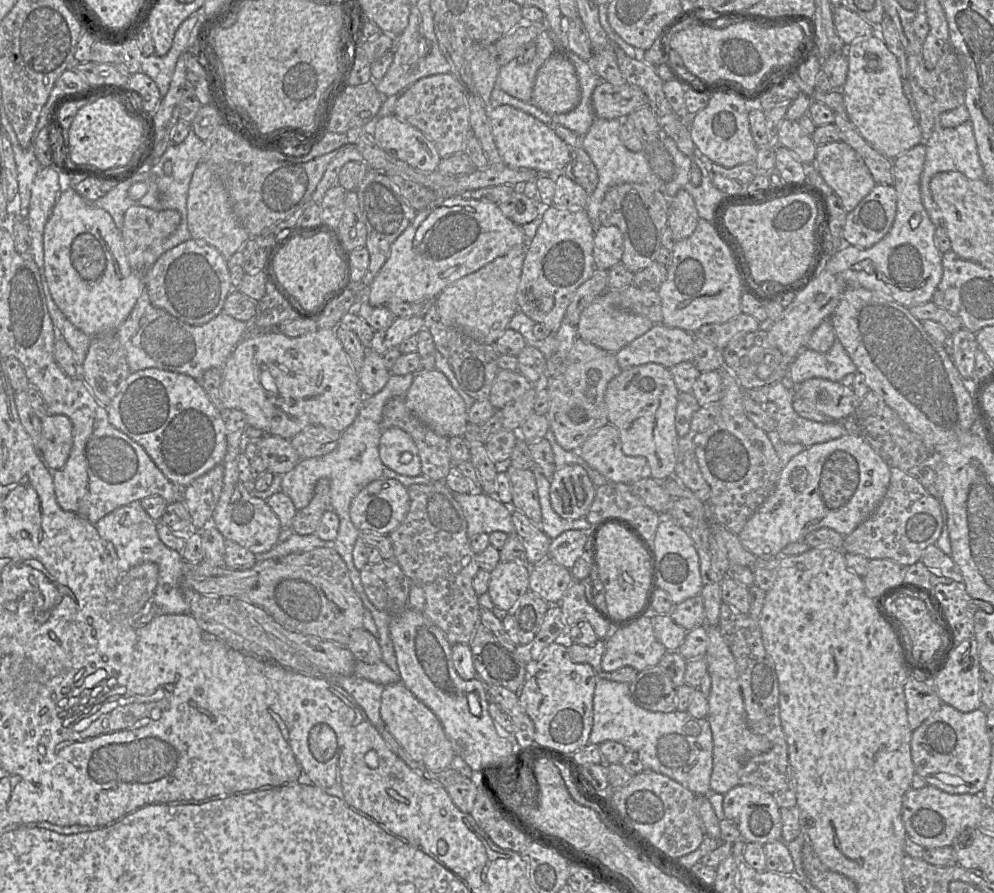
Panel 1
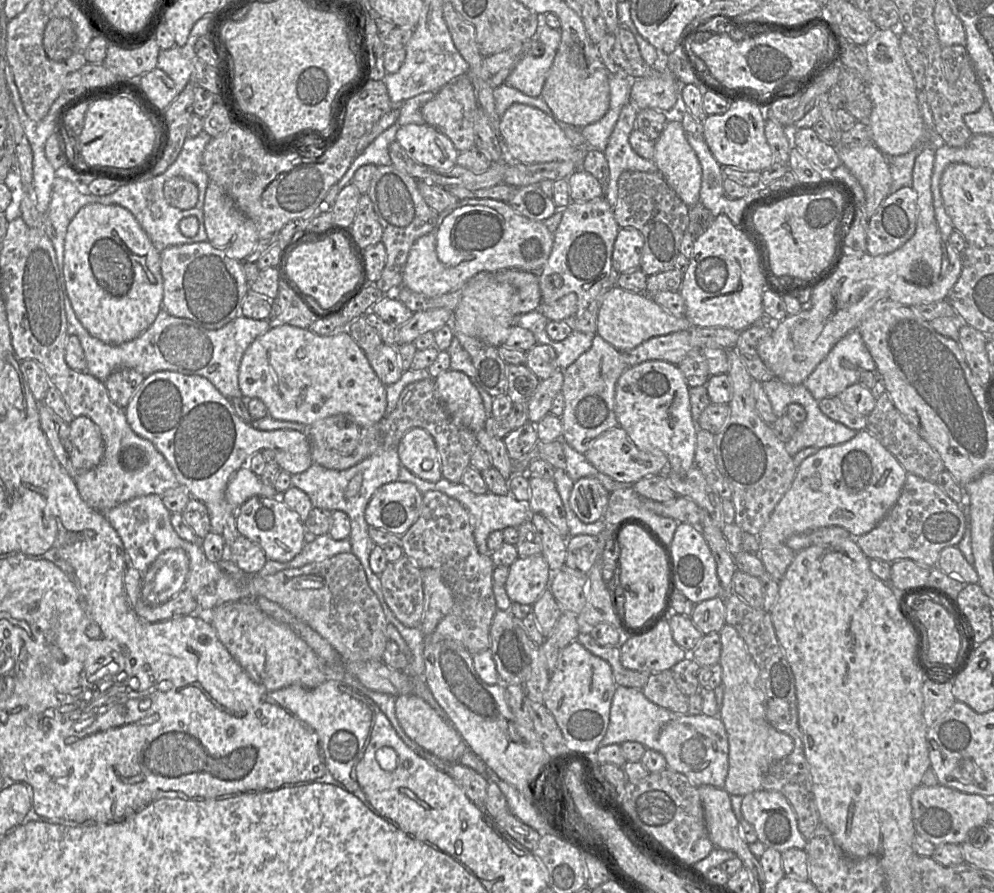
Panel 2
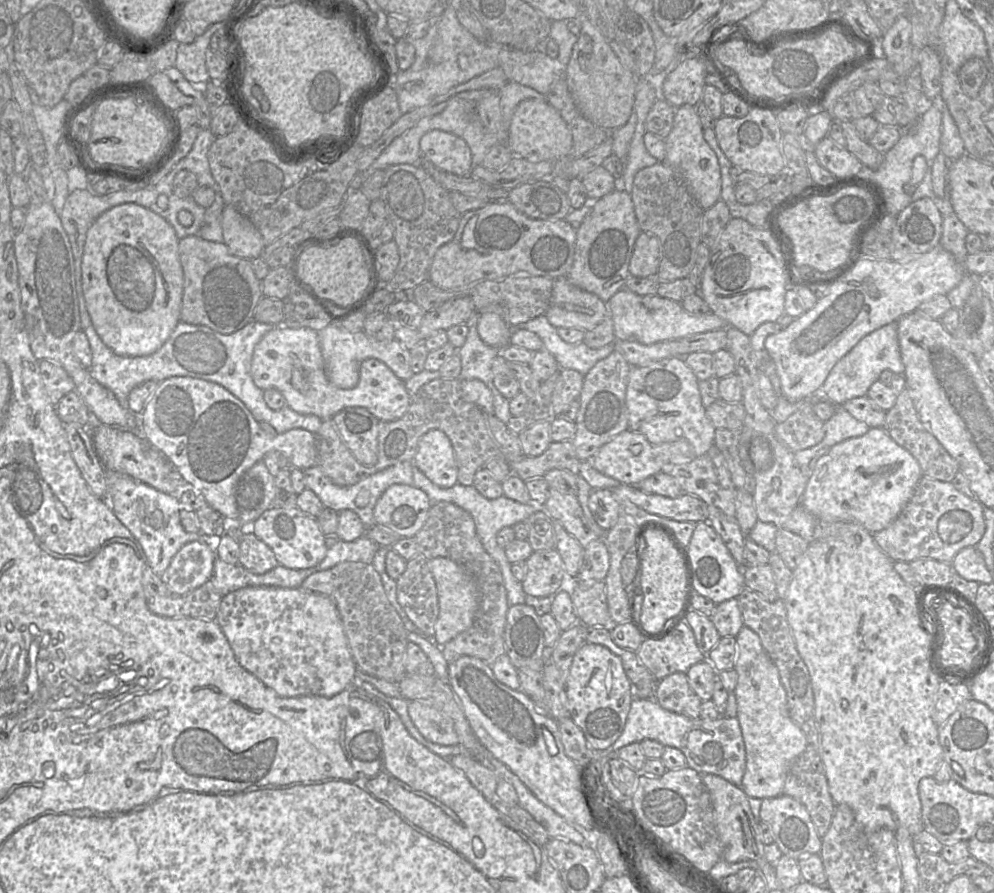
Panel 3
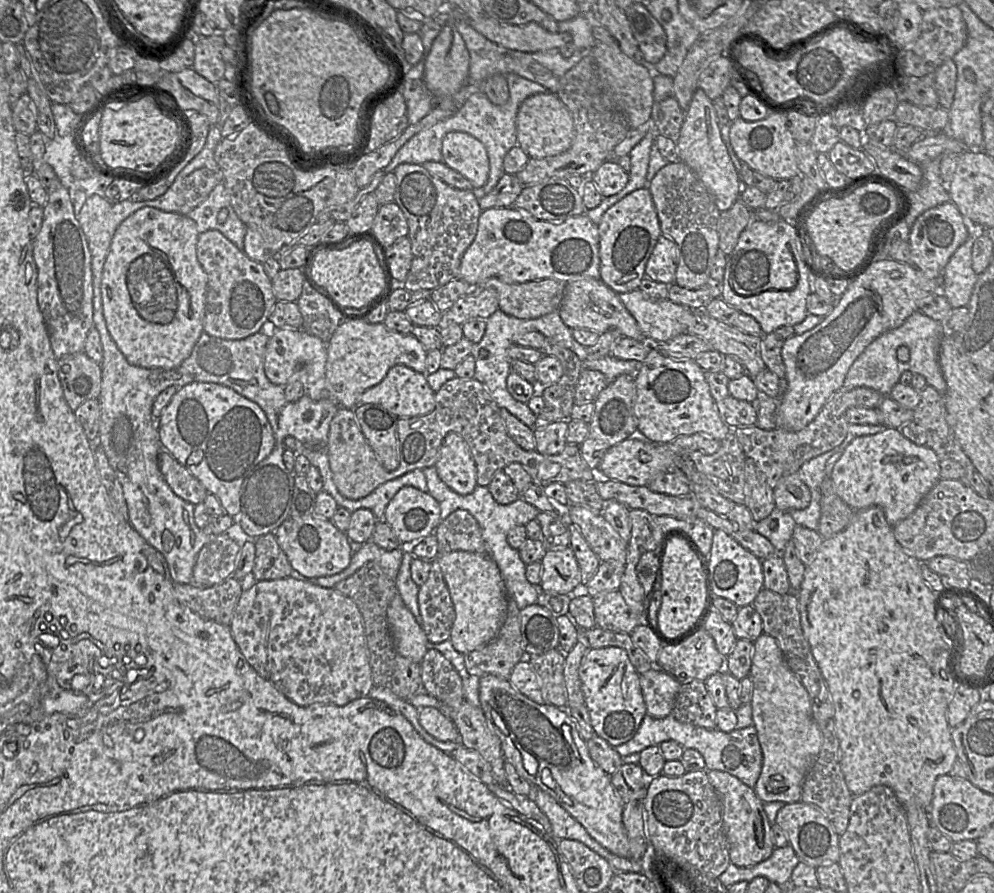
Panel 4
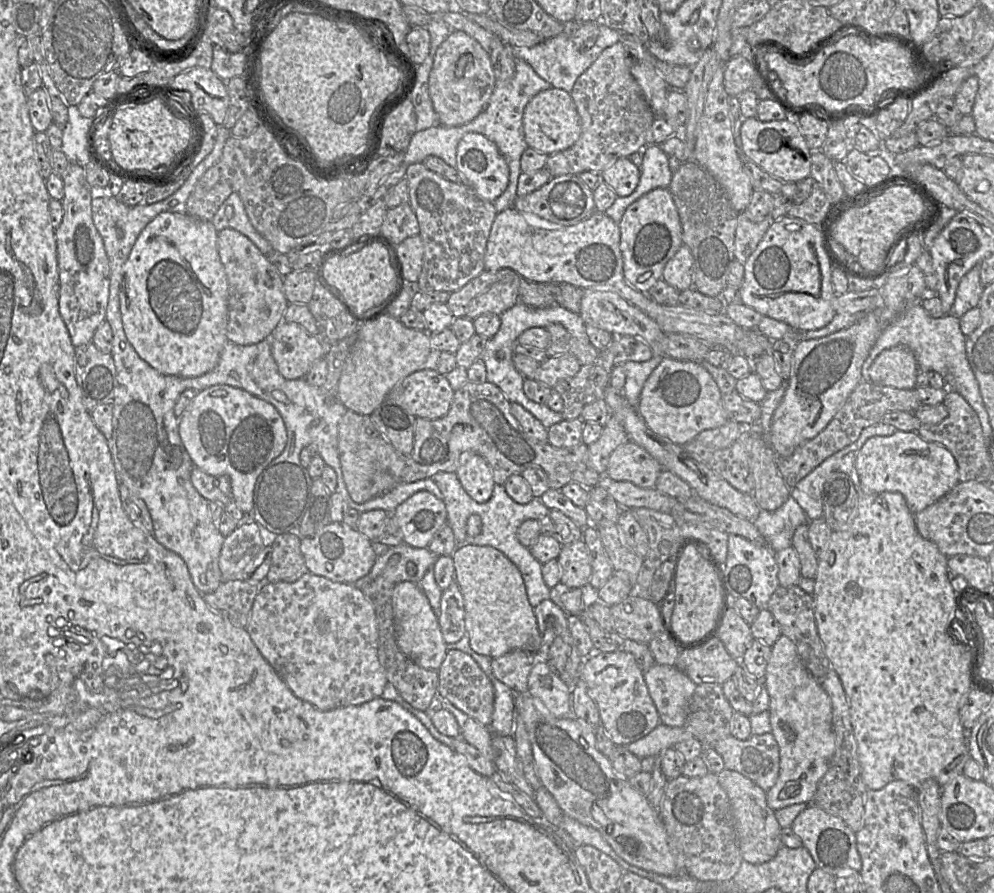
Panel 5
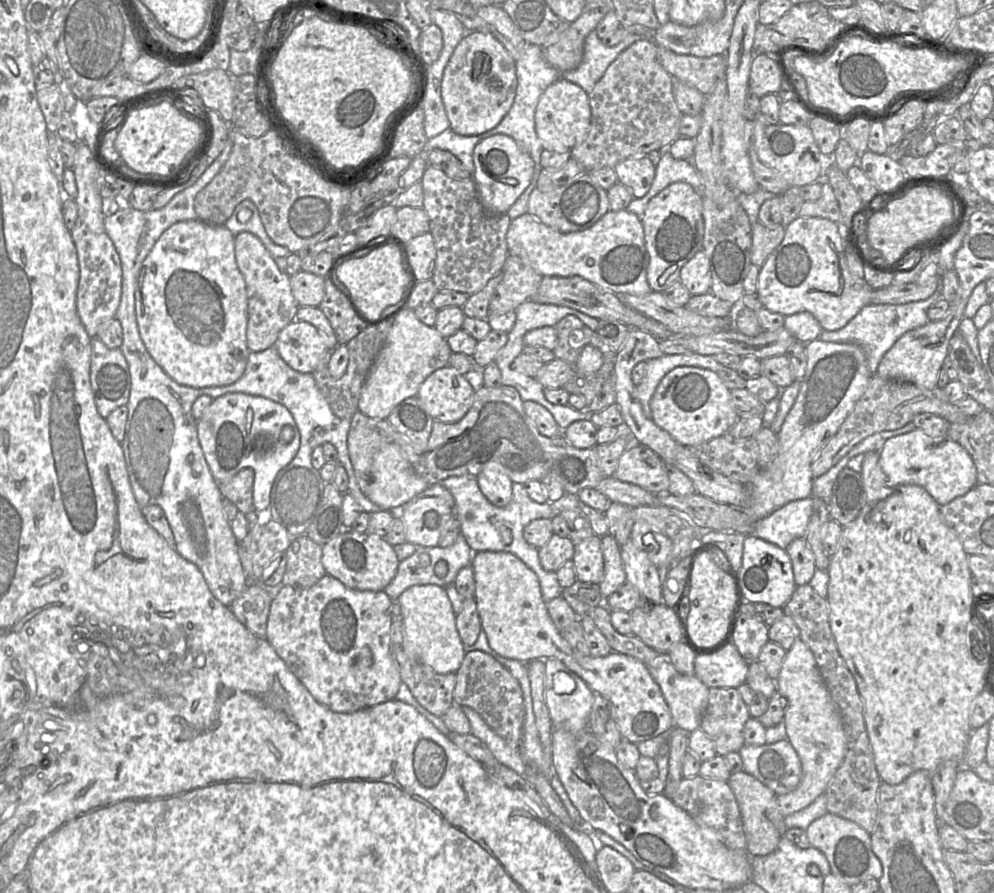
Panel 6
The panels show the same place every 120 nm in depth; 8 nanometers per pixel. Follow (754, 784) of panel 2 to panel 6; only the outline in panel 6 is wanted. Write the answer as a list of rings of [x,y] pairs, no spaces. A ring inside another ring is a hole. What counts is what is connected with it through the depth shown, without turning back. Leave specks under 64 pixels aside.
[[[800,638],[787,650],[781,670],[775,679],[777,692],[787,699],[783,723],[786,739],[796,750],[802,765],[798,786],[787,794],[777,795],[778,808],[786,817],[810,805],[822,795],[833,775],[841,765],[846,747],[846,737],[841,715],[817,667],[808,646]]]

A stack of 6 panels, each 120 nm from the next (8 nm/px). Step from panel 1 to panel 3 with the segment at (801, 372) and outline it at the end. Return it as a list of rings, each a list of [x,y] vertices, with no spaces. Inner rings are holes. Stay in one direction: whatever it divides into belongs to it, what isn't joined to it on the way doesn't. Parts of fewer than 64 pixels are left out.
[[[897,322],[887,324],[862,338],[834,365],[820,389],[831,403],[842,405],[850,399],[866,396],[870,386],[878,381],[884,370],[901,375],[904,373],[897,336]]]

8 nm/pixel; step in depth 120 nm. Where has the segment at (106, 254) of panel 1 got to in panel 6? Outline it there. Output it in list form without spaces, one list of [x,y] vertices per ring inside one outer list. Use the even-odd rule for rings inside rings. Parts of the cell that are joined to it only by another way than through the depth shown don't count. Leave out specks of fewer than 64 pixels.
[[[199,220],[180,221],[161,234],[142,263],[139,283],[135,287],[135,314],[139,335],[154,361],[169,377],[181,385],[195,388],[227,386],[238,381],[246,370],[247,359],[251,352],[246,343],[248,301],[245,280],[235,260],[234,239],[235,235],[223,225],[204,223]]]

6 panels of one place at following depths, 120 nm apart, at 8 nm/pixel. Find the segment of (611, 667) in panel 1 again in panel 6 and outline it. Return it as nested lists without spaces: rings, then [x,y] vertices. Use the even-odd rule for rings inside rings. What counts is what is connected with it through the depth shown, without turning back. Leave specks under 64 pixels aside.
[[[730,642],[713,654],[699,654],[694,661],[694,675],[708,688],[738,688],[746,681],[749,661]]]

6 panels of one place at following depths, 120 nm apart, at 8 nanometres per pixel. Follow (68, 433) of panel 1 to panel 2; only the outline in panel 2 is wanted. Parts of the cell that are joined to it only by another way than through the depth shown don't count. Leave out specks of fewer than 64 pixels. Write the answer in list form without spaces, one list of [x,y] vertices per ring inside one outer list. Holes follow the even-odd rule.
[[[77,416],[70,422],[69,457],[73,467],[83,472],[97,466],[104,454],[104,442],[97,425],[88,417]]]

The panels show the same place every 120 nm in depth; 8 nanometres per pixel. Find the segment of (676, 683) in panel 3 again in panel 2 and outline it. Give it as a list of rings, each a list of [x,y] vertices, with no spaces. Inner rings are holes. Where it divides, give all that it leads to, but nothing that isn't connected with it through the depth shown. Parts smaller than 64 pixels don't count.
[[[670,670],[650,674],[641,691],[648,700],[660,707],[688,714],[688,696],[679,690]]]

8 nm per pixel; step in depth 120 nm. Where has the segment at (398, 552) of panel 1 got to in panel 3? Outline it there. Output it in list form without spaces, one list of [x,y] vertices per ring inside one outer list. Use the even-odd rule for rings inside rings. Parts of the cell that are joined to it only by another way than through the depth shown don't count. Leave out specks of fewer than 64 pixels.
[[[449,502],[431,505],[423,527],[414,536],[419,556],[426,560],[448,558],[465,568],[474,578],[480,597],[479,613],[471,628],[460,633],[441,648],[448,663],[460,656],[480,659],[491,667],[496,659],[505,655],[505,625],[509,605],[501,570],[484,549],[476,532],[472,516],[464,509]]]

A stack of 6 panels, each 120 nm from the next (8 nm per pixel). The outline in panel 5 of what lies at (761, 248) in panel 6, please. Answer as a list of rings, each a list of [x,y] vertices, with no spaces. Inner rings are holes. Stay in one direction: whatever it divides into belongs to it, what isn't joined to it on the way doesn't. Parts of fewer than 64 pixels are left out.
[[[744,212],[739,213],[735,232],[735,259],[744,264],[774,221],[776,220],[753,221]]]

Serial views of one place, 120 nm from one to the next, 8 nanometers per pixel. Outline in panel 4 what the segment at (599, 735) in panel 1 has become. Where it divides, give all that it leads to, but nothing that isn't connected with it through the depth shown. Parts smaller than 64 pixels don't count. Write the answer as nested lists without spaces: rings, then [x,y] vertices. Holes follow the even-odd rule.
[[[647,714],[636,734],[629,741],[614,748],[622,757],[625,757],[669,740],[678,742],[685,749],[695,749],[700,752],[705,760],[706,771],[720,770],[726,772],[751,788],[754,788],[760,776],[763,755],[757,731],[753,726],[723,732],[719,729],[706,729],[680,722],[672,715],[665,718],[654,718]]]

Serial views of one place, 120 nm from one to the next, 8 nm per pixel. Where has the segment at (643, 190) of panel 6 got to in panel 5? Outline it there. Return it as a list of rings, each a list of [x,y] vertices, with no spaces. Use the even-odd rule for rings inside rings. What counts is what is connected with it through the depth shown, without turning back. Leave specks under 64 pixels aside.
[[[621,158],[601,172],[602,179],[619,197],[634,192],[640,180],[640,168],[628,158]]]

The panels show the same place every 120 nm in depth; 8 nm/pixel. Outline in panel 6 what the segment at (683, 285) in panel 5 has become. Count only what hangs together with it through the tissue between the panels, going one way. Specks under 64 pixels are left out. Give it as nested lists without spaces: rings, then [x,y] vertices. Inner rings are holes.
[[[703,251],[698,252],[681,268],[679,282],[688,289],[691,295],[710,293],[710,264]]]

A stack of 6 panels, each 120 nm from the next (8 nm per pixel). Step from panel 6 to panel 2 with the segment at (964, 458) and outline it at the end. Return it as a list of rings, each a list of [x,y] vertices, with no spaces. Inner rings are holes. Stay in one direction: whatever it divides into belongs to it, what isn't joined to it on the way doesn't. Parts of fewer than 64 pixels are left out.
[[[865,429],[857,431],[856,435],[845,443],[819,448],[815,454],[805,458],[797,467],[795,478],[789,490],[784,494],[782,499],[776,505],[768,521],[765,523],[758,534],[760,548],[774,548],[780,544],[785,544],[785,541],[788,539],[788,537],[793,534],[811,532],[814,529],[827,526],[843,527],[852,537],[858,537],[860,535],[866,534],[867,532],[871,531],[895,505],[902,491],[907,474],[907,471],[898,462],[898,460],[888,450],[886,450],[870,432]]]

